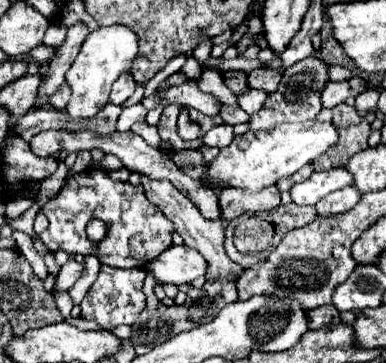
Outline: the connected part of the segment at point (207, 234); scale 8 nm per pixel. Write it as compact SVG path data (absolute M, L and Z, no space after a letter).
M142 175L140 179L142 179L144 191L146 191L146 197L156 207L160 207L160 211L174 223L176 233L184 239L184 243L188 247L196 249L200 255L204 255L204 259L208 263L206 279L218 279L218 277L228 277L228 275L240 277L242 275L244 269L238 263L234 263L232 259L228 259L228 255L224 251L224 223L222 221L210 221L210 219L202 217L202 213L198 211L198 207L190 199L186 199L182 195L182 191L178 191L174 185L166 183L166 179L164 181L158 181L158 179L150 179L146 175Z

